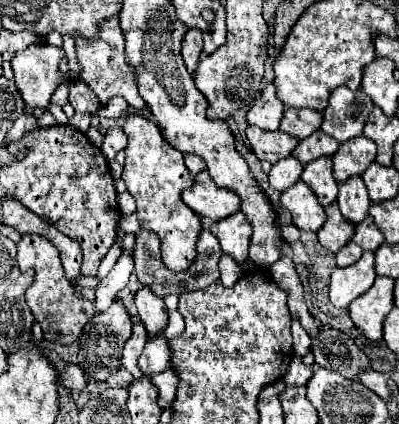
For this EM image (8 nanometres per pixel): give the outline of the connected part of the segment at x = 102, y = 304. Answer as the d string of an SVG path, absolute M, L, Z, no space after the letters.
M124 250L114 268L106 278L100 280L96 288L96 310L104 312L108 310L110 304L114 302L116 295L130 280L130 274L134 272L134 260L132 260L132 250Z

